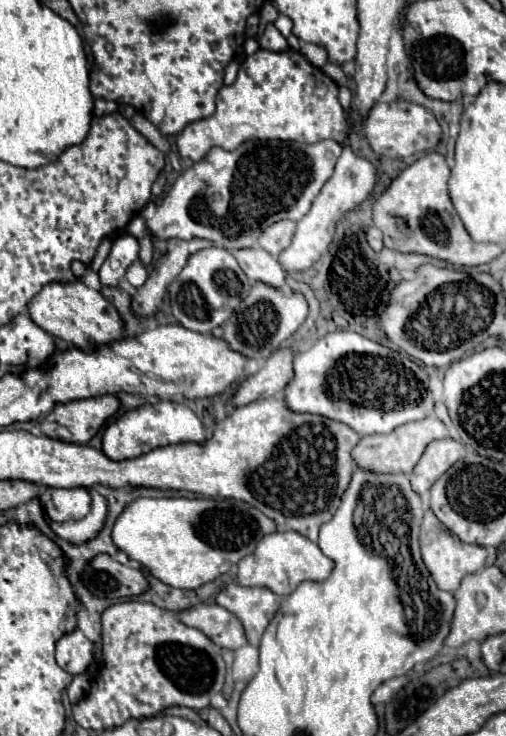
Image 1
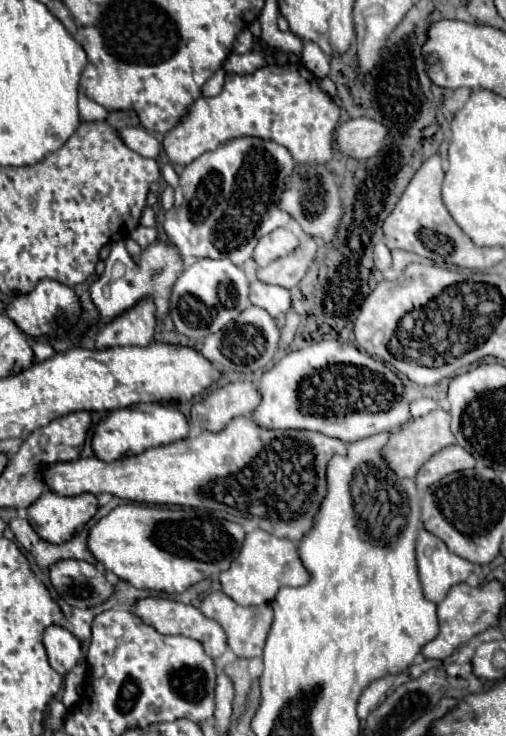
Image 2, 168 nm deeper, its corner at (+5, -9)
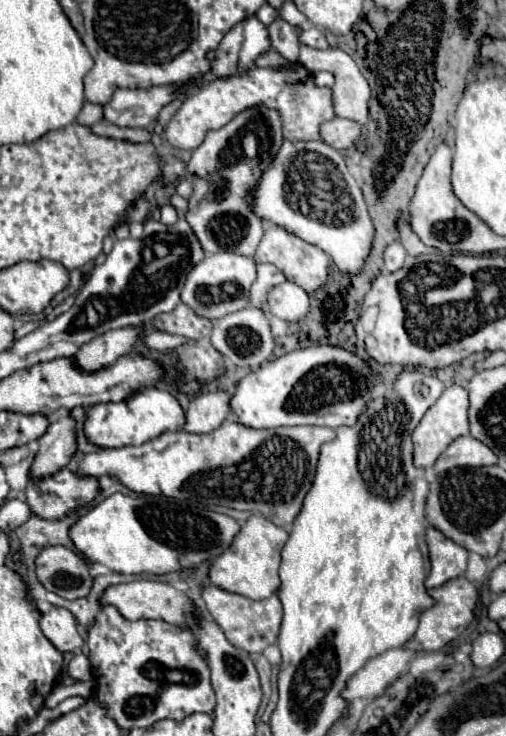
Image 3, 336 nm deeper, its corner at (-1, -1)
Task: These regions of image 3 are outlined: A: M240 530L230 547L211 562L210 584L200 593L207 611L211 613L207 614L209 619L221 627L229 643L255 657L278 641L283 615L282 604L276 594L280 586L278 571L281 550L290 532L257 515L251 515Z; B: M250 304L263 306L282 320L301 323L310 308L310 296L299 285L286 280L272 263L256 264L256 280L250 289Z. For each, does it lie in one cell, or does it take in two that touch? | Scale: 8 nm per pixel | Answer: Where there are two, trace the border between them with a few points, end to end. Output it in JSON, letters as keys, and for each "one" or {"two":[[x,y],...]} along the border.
{"A":{"two":[[210,584],[254,599],[275,594]]},"B":{"two":[[285,281],[276,284],[266,294],[263,301],[264,305]]}}

